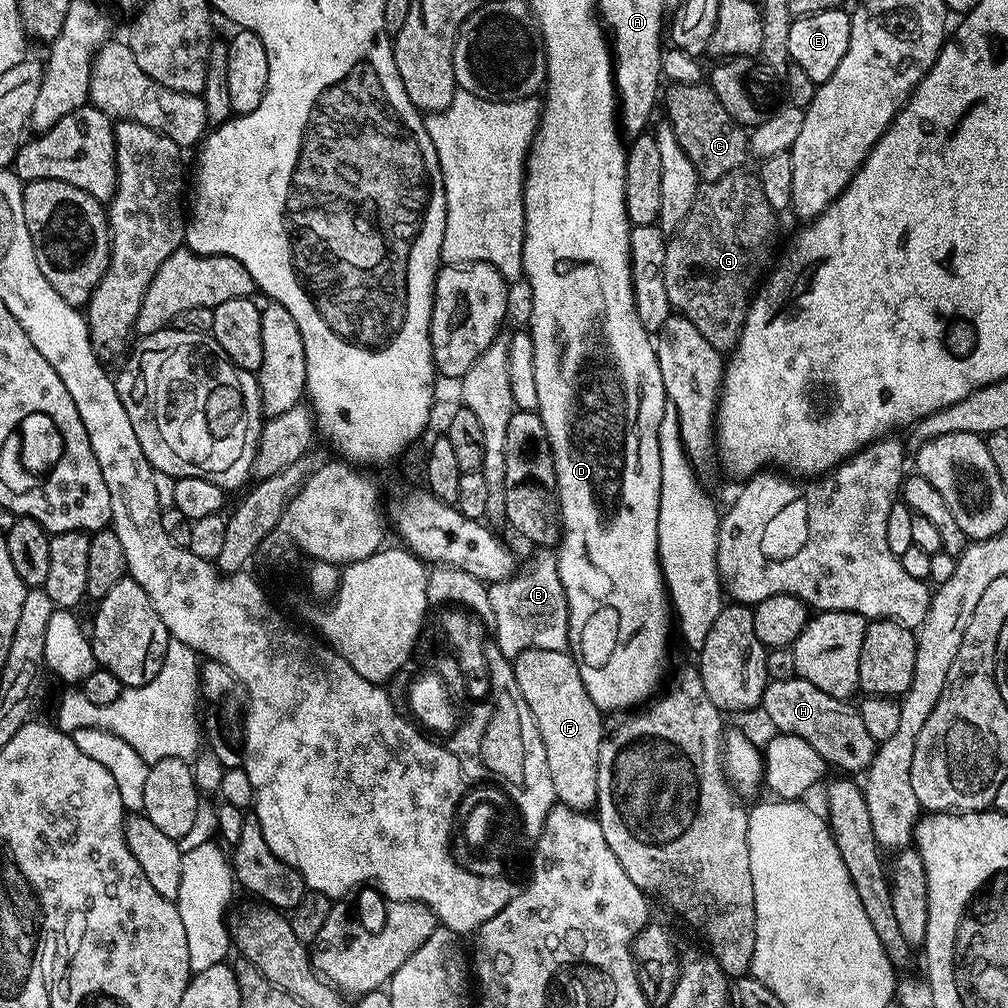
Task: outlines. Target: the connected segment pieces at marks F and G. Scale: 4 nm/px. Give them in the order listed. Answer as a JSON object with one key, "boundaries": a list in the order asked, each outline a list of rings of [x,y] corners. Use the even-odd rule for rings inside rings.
{"boundaries":[[[[530,648],[515,658],[513,672],[541,732],[557,801],[580,812],[595,809],[598,794],[598,752],[604,741],[606,720],[590,694],[586,694],[575,655],[568,650],[559,652]]],[[[735,172],[718,180],[701,183],[690,214],[668,240],[664,263],[666,298],[670,298],[673,309],[690,322],[694,322],[702,338],[706,338],[706,342],[710,342],[710,346],[714,346],[722,354],[731,353],[740,341],[748,305],[752,303],[752,297],[762,277],[769,271],[777,255],[777,213],[772,211],[770,202],[762,191],[759,177],[753,173],[742,173]]]]}

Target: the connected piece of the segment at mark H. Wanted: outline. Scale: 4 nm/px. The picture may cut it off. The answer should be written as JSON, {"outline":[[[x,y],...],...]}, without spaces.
{"outline":[[[799,678],[786,681],[769,680],[762,701],[762,712],[768,715],[770,723],[777,733],[785,732],[802,738],[818,754],[822,754],[825,765],[841,768],[844,774],[863,774],[872,764],[878,742],[870,738],[866,726],[860,717],[859,707],[848,700],[839,700],[828,694],[822,694],[816,686]]]}

